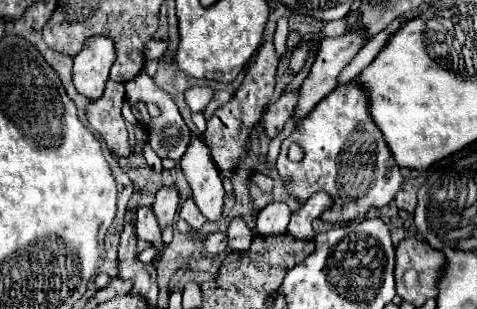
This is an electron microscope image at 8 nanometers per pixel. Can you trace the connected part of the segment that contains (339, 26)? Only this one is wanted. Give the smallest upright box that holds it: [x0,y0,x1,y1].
[318,16,347,38]

